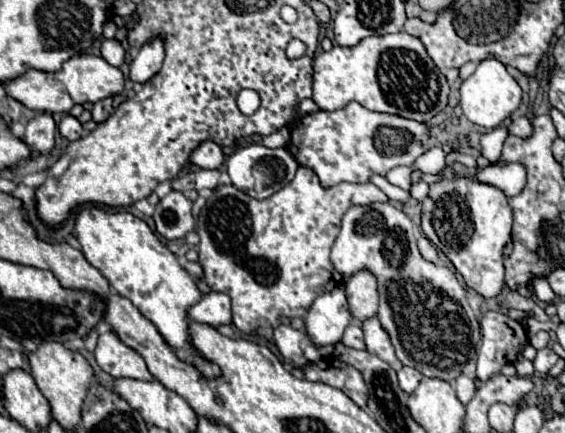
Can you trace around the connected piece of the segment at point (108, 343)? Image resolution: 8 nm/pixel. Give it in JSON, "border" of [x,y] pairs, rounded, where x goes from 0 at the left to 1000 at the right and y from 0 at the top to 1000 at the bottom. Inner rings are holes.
{"border":[[[186,760],[175,774],[168,829],[172,829],[175,848],[186,861],[193,861],[196,871],[232,871],[232,875],[274,880],[274,871],[264,861],[253,824],[239,806],[225,801],[196,760]]]}

